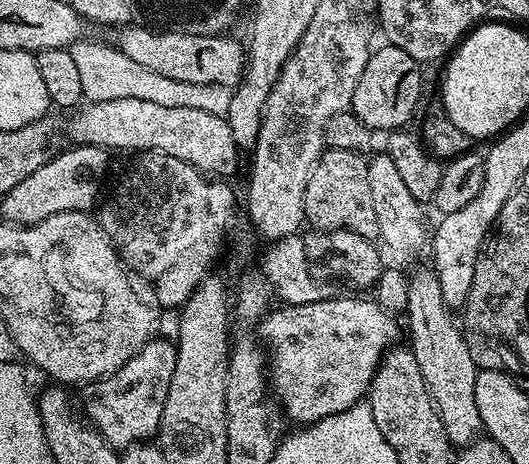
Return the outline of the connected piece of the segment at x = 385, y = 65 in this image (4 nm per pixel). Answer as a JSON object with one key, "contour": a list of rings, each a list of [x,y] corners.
{"contour":[[[381,45],[381,48],[370,54],[367,65],[363,69],[363,77],[359,77],[359,85],[355,85],[353,106],[351,110],[363,125],[367,125],[375,133],[388,133],[410,126],[409,122],[418,114],[417,102],[421,99],[422,64],[412,59],[403,49]]]}

